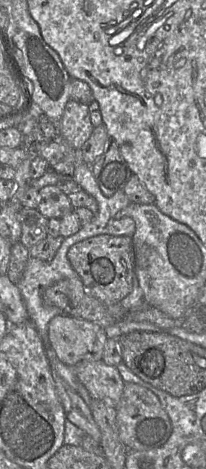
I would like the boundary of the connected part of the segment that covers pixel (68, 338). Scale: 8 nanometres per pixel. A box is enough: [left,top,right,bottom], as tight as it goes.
[48,314,102,367]

